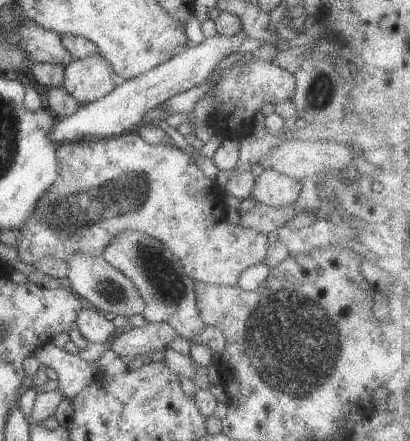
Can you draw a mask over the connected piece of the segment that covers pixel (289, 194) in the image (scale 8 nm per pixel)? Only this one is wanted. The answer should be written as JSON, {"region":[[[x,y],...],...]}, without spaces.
{"region":[[[265,168],[255,179],[254,190],[250,197],[260,205],[284,208],[298,200],[301,189],[301,180],[276,172],[271,168]]]}

